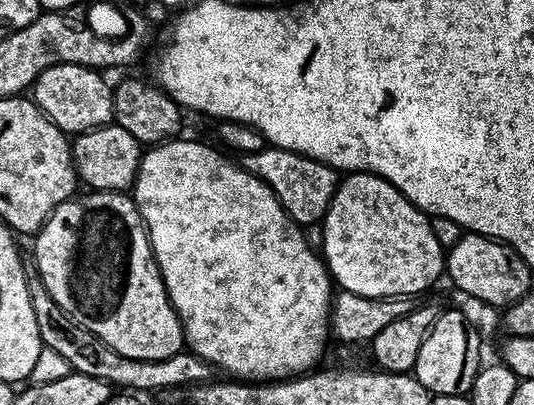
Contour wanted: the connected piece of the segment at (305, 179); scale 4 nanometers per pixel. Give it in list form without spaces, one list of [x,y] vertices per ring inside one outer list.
[[[273,146],[263,147],[261,152],[251,152],[245,157],[244,167],[246,171],[258,177],[259,180],[268,185],[268,187],[276,194],[276,198],[284,206],[284,210],[292,217],[299,226],[307,226],[306,224],[317,225],[319,221],[325,217],[328,206],[334,197],[334,191],[338,189],[340,176],[335,169],[328,164],[321,164],[319,160],[313,160],[307,156],[301,156],[299,152],[289,152],[283,148]]]

